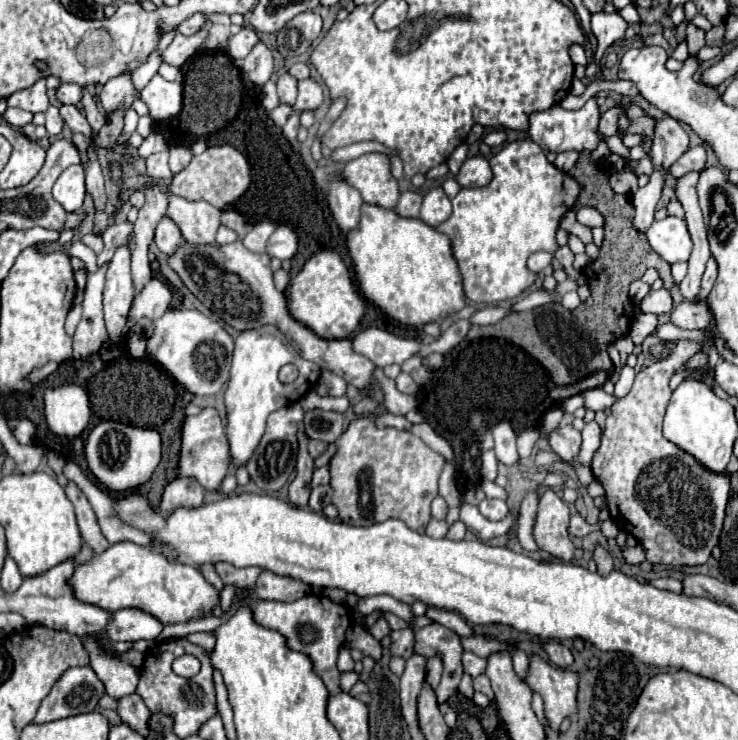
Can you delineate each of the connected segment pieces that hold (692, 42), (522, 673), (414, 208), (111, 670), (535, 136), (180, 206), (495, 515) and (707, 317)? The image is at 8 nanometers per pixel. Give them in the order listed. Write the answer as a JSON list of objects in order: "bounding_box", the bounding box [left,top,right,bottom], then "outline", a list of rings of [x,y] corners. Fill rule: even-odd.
[{"bounding_box":[686,24,705,56],"outline":[[[688,24],[688,28],[686,28],[686,41],[689,55],[696,56],[698,50],[705,45],[705,32],[693,24]]]},{"bounding_box":[512,650,528,680],"outline":[[[518,650],[518,652],[512,656],[512,662],[514,662],[514,672],[516,672],[522,680],[526,680],[526,674],[528,674],[528,656],[526,656],[522,650]]]},{"bounding_box":[396,190,424,218],"outline":[[[412,190],[402,192],[402,196],[400,196],[398,204],[396,204],[396,212],[400,216],[406,216],[406,218],[418,218],[422,198],[424,198],[422,192],[412,192]]]},{"bounding_box":[84,638,138,700],"outline":[[[84,638],[84,646],[90,652],[90,668],[96,672],[96,676],[104,682],[106,692],[114,696],[116,700],[132,694],[138,684],[138,670],[116,660],[108,658],[102,648],[92,638]]]},{"bounding_box":[530,98,600,152],"outline":[[[590,98],[580,110],[564,110],[560,104],[536,112],[530,116],[530,136],[536,144],[542,144],[544,130],[560,126],[564,132],[564,142],[554,152],[564,150],[594,150],[598,146],[598,120],[600,108],[594,98]]]},{"bounding_box":[154,182,220,244],"outline":[[[154,182],[154,188],[160,188],[168,196],[166,216],[178,224],[178,228],[182,230],[184,238],[190,244],[216,244],[214,236],[220,226],[218,208],[214,208],[204,200],[198,200],[198,202],[184,200],[172,194],[170,186],[164,182]]]},{"bounding_box":[478,498,508,520],"outline":[[[484,498],[478,504],[478,510],[482,512],[484,518],[488,520],[502,520],[504,516],[508,516],[508,504],[504,500],[496,500],[496,498]]]},{"bounding_box":[672,302,714,328],"outline":[[[682,302],[674,308],[672,312],[672,324],[680,326],[680,328],[708,328],[710,322],[714,322],[712,310],[706,302],[702,304],[690,304],[690,302]]]}]

